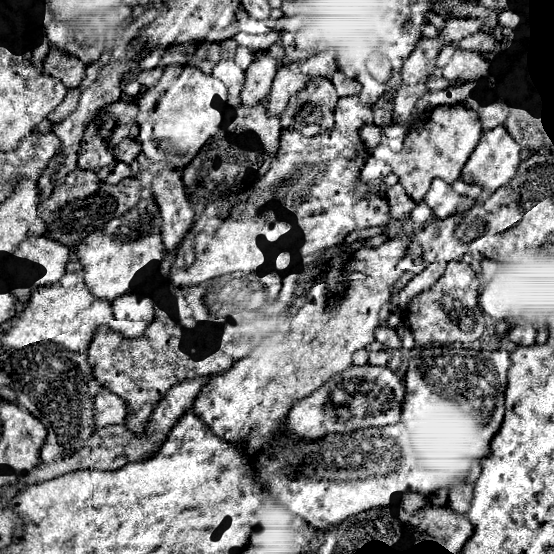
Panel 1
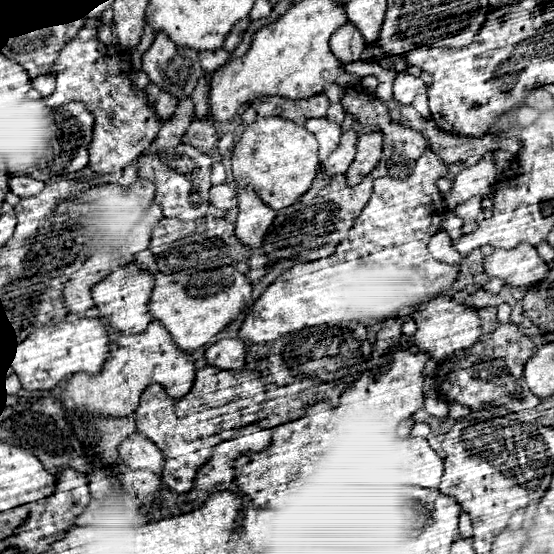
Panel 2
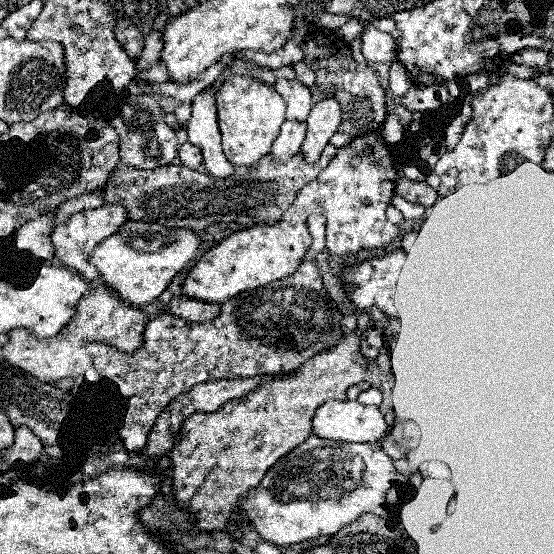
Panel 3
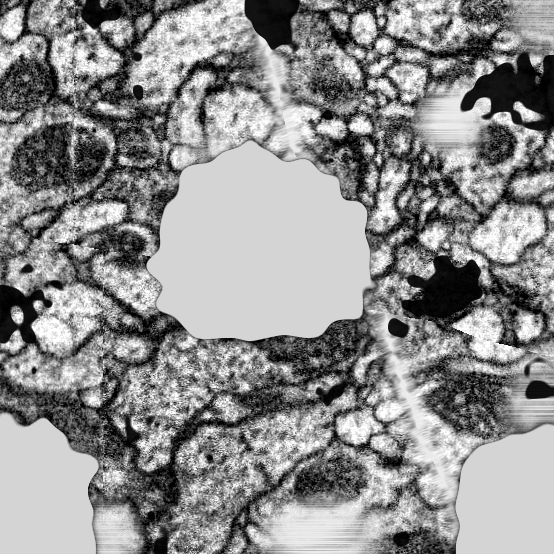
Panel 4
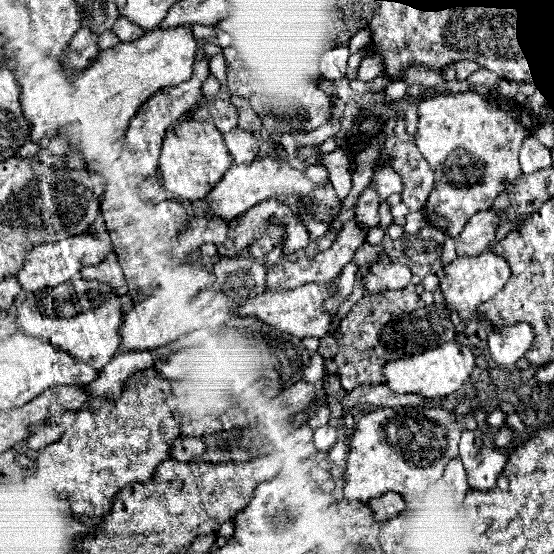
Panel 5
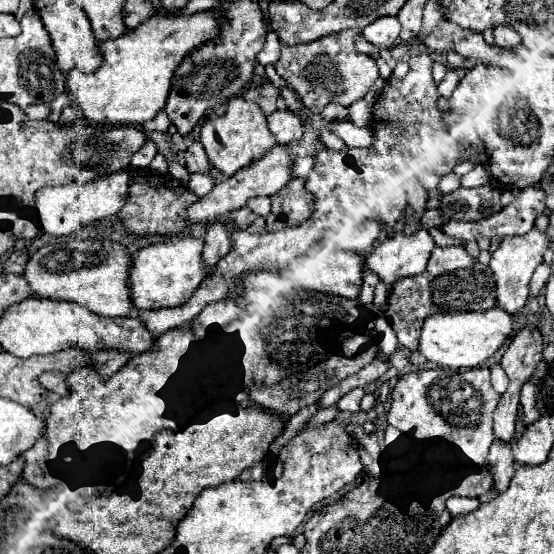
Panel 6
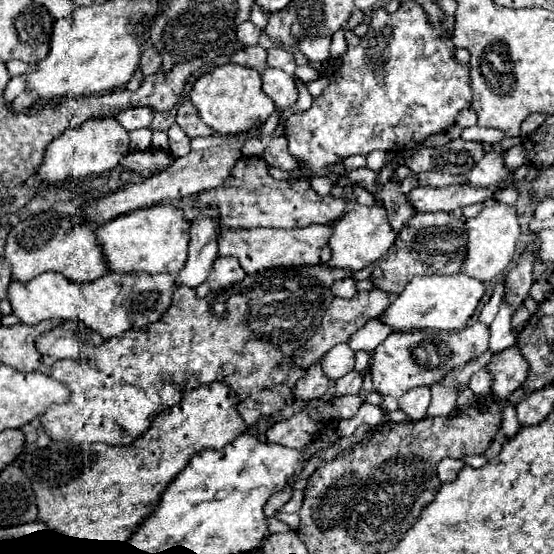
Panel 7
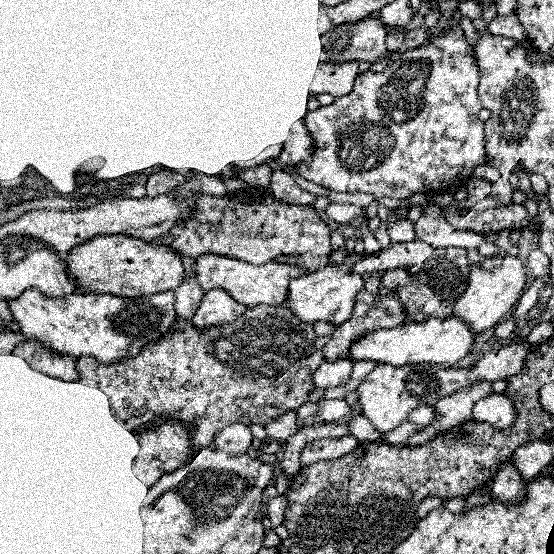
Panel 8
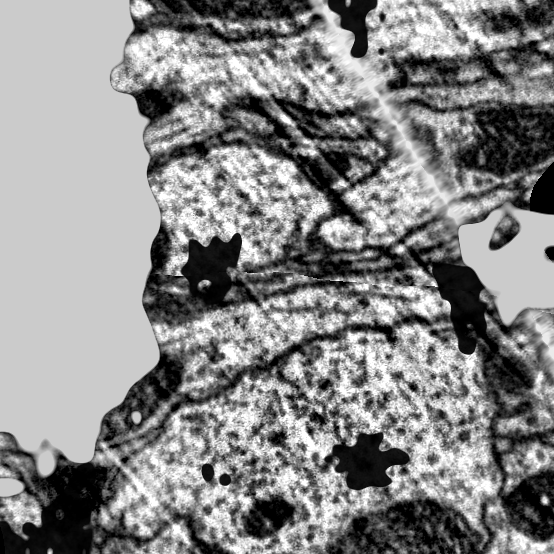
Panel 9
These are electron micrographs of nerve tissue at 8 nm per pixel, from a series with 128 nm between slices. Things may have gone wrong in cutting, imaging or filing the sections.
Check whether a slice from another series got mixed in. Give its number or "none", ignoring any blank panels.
9

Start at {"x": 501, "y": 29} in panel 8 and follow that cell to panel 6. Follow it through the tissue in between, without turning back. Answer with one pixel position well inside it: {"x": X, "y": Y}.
{"x": 506, "y": 37}

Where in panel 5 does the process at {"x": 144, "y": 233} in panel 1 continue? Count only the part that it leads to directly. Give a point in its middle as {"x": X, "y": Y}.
{"x": 83, "y": 317}

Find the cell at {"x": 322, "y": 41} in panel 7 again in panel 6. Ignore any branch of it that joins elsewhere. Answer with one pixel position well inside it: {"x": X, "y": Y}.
{"x": 333, "y": 111}

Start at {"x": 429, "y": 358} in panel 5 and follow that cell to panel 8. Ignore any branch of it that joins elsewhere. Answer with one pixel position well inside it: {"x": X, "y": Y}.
{"x": 442, "y": 341}

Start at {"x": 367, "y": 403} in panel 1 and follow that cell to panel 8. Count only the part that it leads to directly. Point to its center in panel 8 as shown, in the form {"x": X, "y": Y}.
{"x": 327, "y": 375}

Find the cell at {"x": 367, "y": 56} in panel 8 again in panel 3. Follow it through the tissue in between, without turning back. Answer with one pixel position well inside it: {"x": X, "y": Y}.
{"x": 357, "y": 87}

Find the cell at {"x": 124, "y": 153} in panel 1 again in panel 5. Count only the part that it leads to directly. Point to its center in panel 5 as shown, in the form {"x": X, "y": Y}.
{"x": 149, "y": 189}

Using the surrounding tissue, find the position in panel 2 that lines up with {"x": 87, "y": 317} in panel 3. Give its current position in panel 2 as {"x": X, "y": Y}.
{"x": 129, "y": 368}

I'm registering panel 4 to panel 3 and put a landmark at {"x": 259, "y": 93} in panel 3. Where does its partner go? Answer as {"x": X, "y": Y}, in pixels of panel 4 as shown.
{"x": 248, "y": 95}

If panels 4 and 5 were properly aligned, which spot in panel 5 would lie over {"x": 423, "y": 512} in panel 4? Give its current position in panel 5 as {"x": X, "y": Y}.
{"x": 366, "y": 532}

